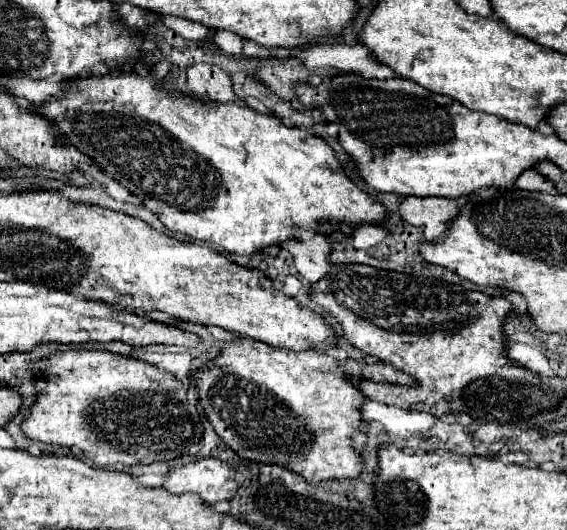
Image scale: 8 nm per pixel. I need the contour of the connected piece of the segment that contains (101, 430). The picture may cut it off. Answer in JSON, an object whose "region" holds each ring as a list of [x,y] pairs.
{"region":[[[65,351],[65,353],[57,353],[51,355],[47,359],[41,359],[35,363],[35,367],[41,373],[41,379],[47,381],[47,389],[43,389],[37,395],[35,405],[31,407],[31,415],[27,415],[27,419],[23,421],[21,429],[29,439],[35,441],[43,441],[43,443],[55,443],[55,445],[63,445],[63,447],[79,447],[81,453],[93,461],[97,467],[107,467],[107,465],[139,465],[139,463],[157,463],[157,461],[171,461],[177,459],[179,455],[185,455],[189,451],[189,447],[193,443],[199,443],[203,439],[203,425],[201,425],[201,417],[199,411],[195,407],[191,407],[187,391],[189,387],[185,387],[185,383],[181,383],[173,373],[163,371],[147,361],[141,359],[133,359],[133,357],[125,357],[125,355],[115,355],[109,351]]]}

